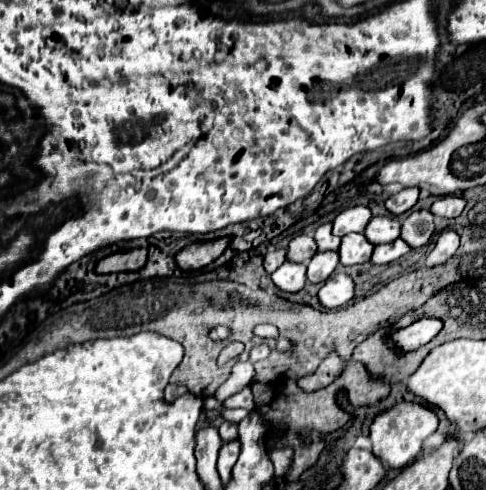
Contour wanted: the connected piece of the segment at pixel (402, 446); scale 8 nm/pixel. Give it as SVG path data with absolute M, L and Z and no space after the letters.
M401 401L397 405L393 405L391 409L379 413L373 423L369 425L371 431L371 441L373 441L373 453L387 463L391 469L401 469L407 467L419 453L423 447L423 441L435 433L435 429L439 427L439 417L435 411L423 407L417 401Z

